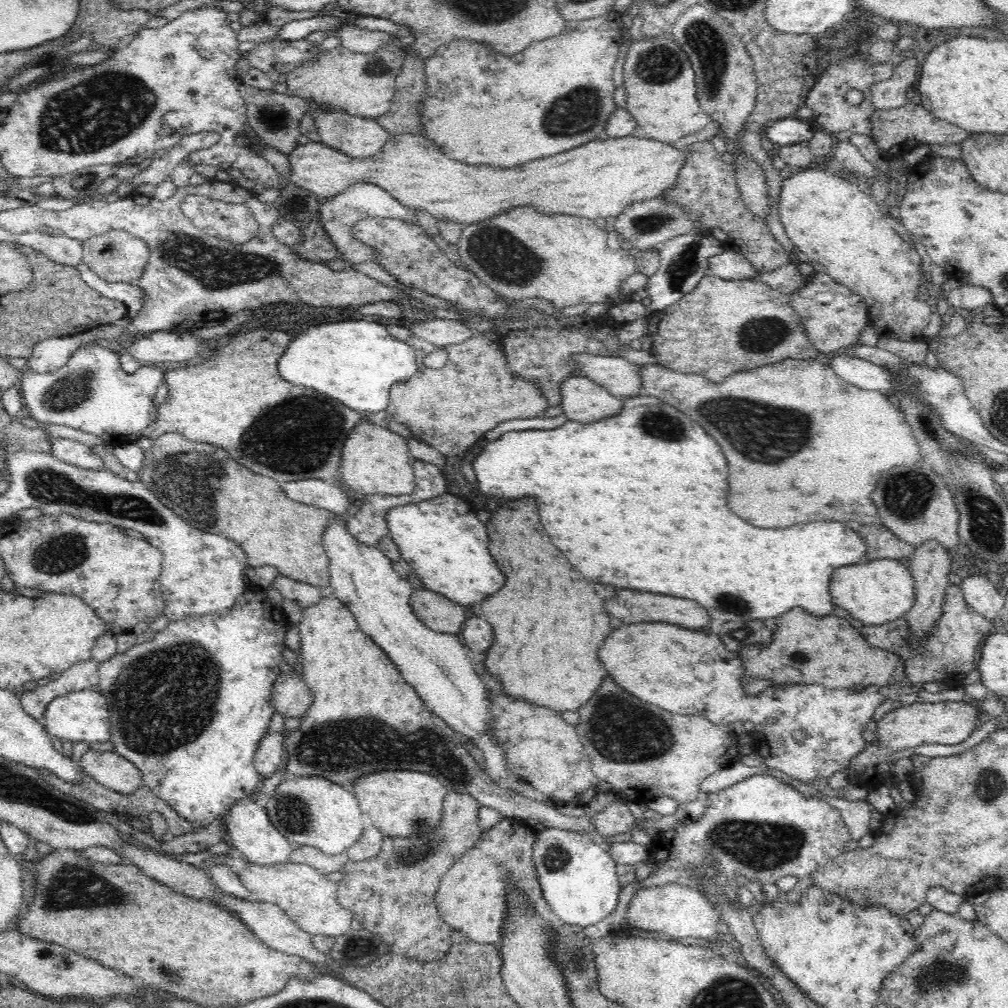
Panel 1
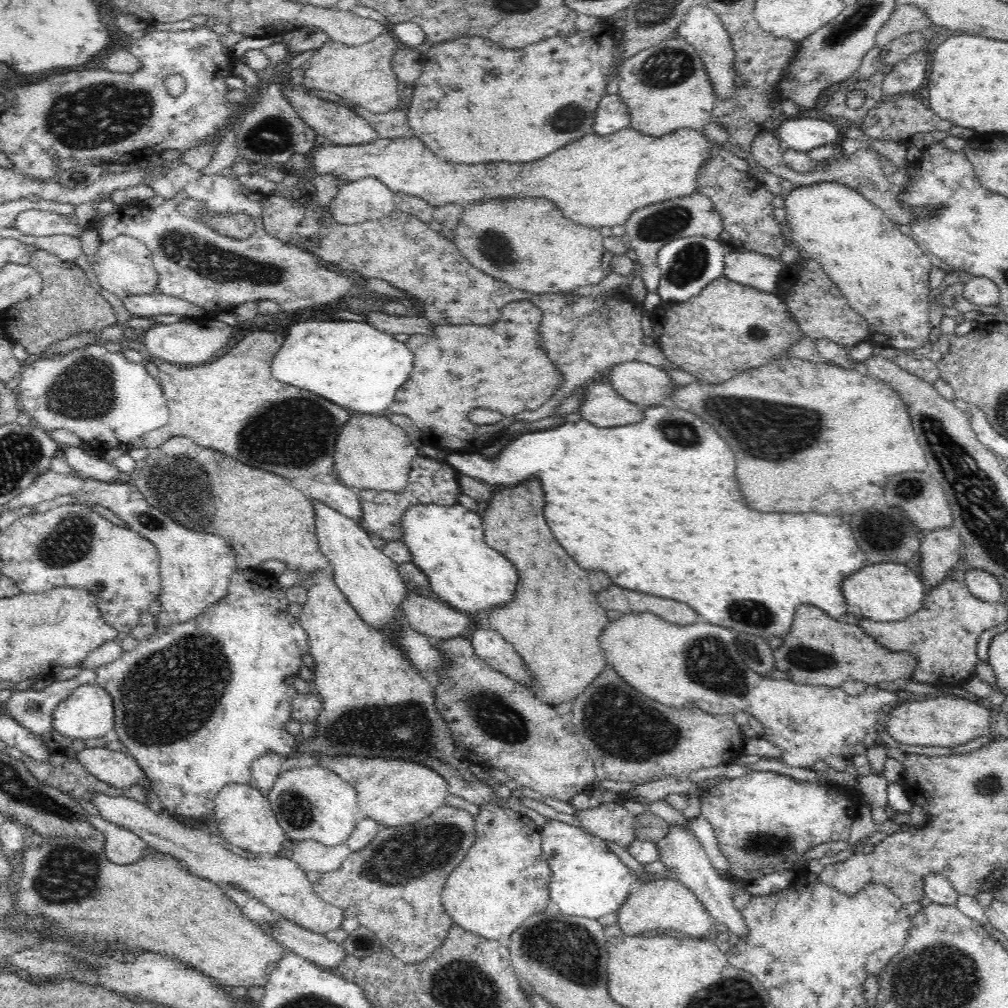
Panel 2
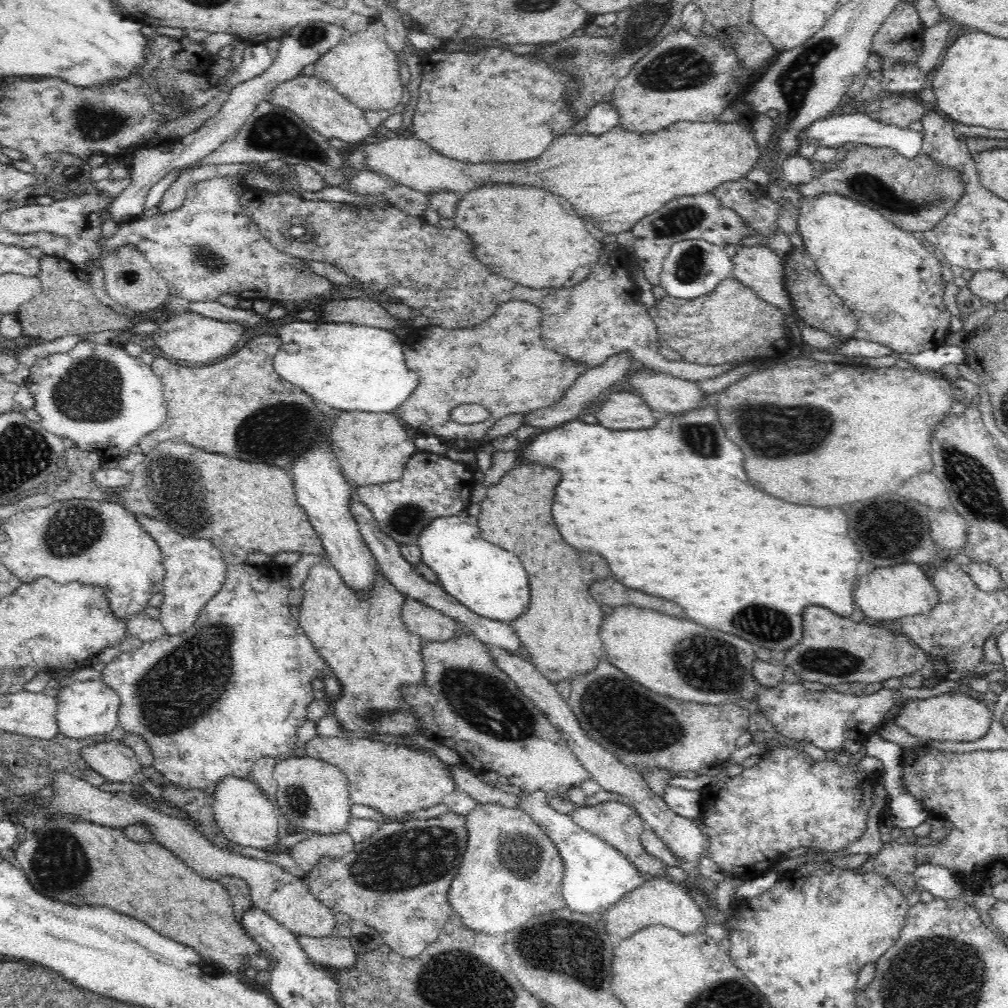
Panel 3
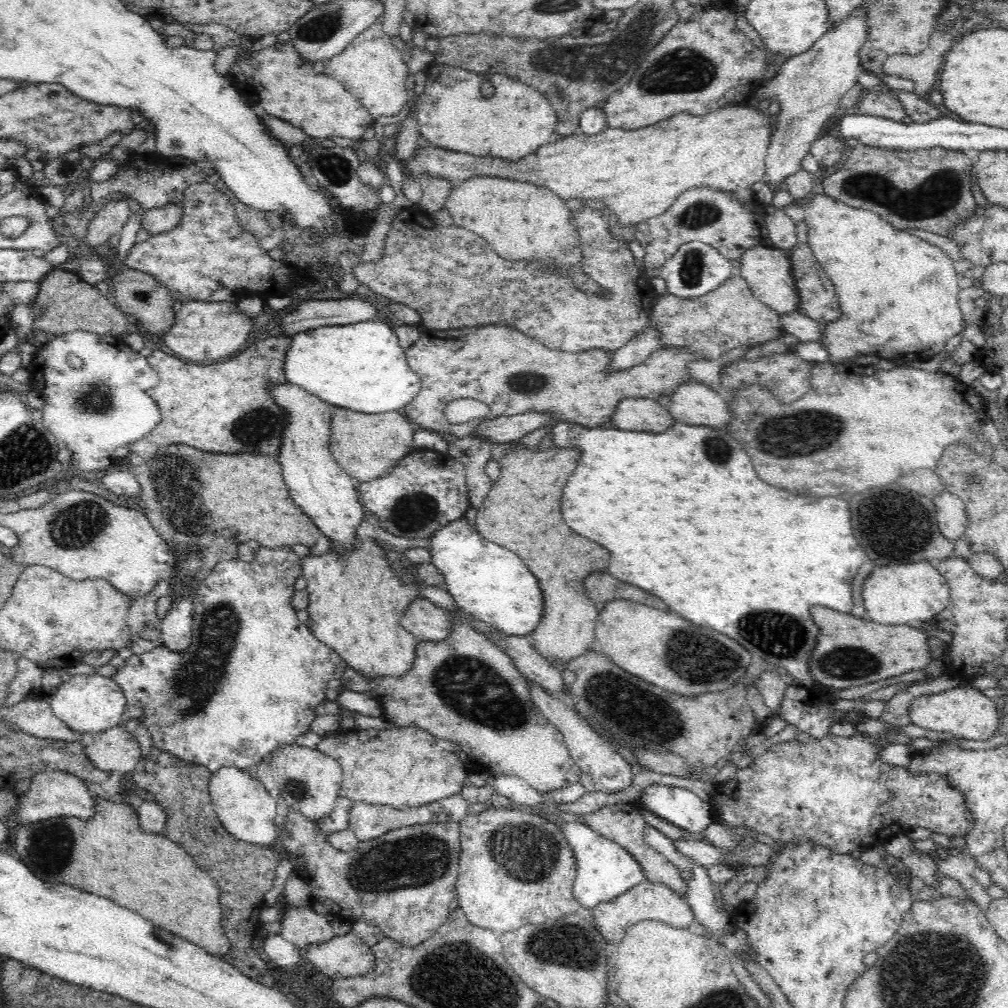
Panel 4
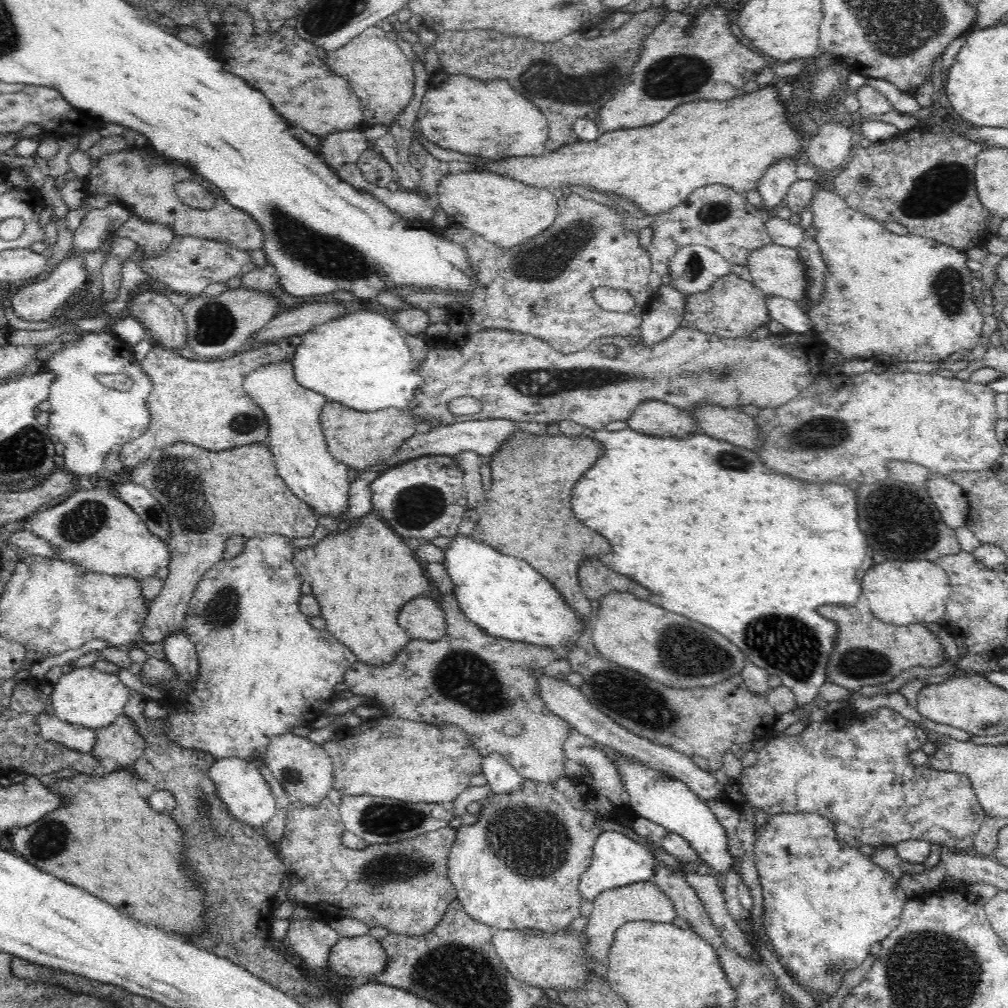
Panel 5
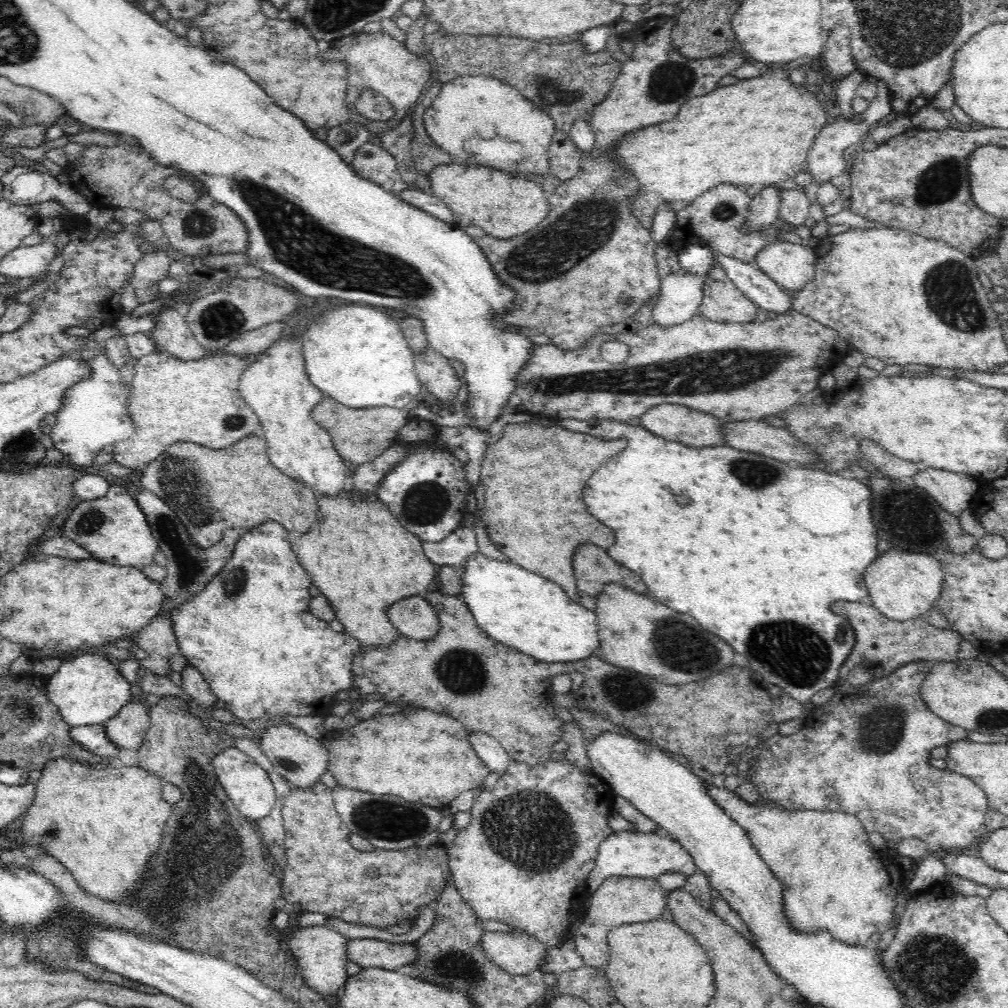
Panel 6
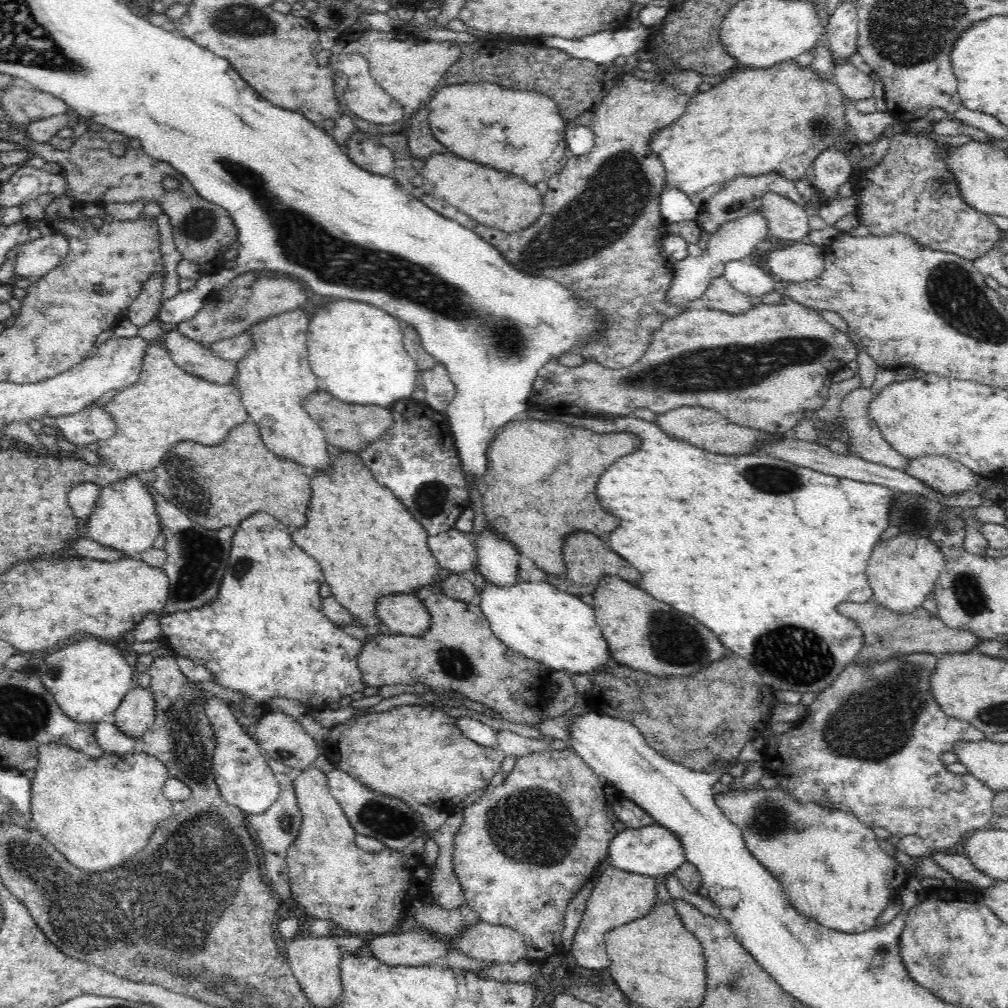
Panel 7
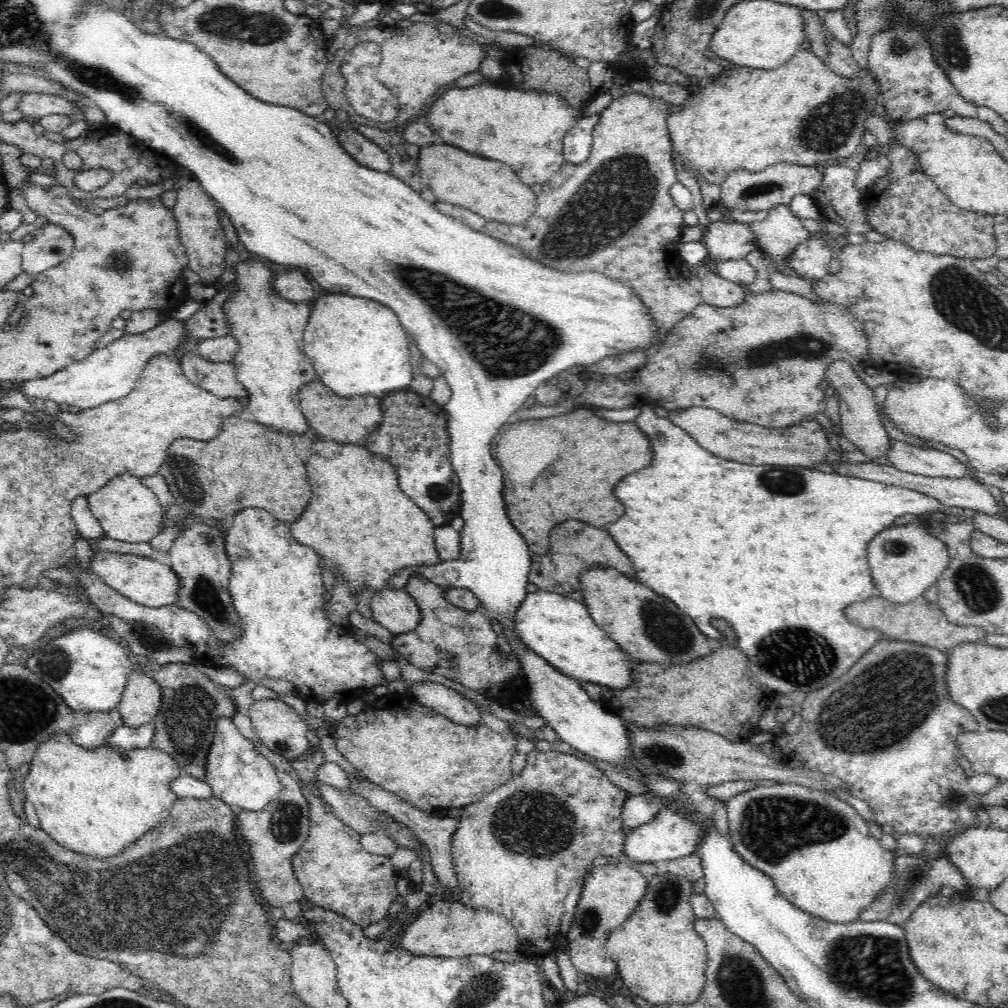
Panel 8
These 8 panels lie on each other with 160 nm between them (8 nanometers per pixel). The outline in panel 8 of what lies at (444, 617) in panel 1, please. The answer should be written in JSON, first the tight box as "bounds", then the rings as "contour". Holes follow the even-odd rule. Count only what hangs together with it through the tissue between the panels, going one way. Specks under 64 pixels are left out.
{"bounds":[370,588,422,635],"contour":[[[404,588],[375,591],[370,608],[372,618],[394,635],[416,630],[422,620],[418,603]]]}

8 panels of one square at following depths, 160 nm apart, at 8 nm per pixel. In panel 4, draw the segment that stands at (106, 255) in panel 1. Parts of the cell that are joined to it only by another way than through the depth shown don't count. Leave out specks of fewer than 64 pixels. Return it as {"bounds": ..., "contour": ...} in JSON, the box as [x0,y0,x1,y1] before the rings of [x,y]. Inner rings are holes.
{"bounds":[110,267,176,338],"contour":[[[128,267],[128,270],[118,270],[110,282],[113,282],[114,286],[115,304],[123,313],[131,317],[133,322],[142,324],[148,332],[158,334],[160,338],[170,330],[176,314],[173,309],[175,300],[172,299],[170,290],[152,275]]]}

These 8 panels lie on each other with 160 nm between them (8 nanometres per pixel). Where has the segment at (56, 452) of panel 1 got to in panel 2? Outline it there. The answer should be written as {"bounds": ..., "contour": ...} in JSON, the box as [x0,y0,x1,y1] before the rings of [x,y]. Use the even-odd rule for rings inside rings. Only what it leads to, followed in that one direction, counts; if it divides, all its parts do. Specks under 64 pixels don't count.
{"bounds":[60,447,125,482],"contour":[[[61,447],[60,456],[83,476],[114,482],[120,482],[125,478],[112,462],[106,461],[102,456],[92,455],[82,447]]]}

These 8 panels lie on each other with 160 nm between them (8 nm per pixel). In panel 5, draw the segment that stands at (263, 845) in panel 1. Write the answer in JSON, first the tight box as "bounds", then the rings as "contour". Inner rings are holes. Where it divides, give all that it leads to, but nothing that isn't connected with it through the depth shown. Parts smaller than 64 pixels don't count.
{"bounds":[209,756,277,831],"contour":[[[237,756],[216,760],[209,770],[209,777],[216,785],[218,796],[227,806],[229,813],[236,820],[263,831],[263,826],[270,822],[277,806],[271,786],[250,761]]]}

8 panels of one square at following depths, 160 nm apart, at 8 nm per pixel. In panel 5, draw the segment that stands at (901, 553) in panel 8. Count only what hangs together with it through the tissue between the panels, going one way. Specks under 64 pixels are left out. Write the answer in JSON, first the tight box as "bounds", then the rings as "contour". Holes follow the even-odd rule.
{"bounds":[862,559,952,626],"contour":[[[928,559],[886,560],[870,568],[862,578],[862,594],[868,598],[871,613],[882,622],[894,626],[939,622],[946,610],[952,585],[945,570]]]}

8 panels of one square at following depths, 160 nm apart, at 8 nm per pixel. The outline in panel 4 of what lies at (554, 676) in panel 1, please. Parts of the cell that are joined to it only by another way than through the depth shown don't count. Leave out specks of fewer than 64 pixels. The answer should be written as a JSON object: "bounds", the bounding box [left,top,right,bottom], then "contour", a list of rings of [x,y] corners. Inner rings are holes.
{"bounds":[475,444,608,661],"contour":[[[518,444],[500,462],[502,476],[477,509],[475,525],[482,538],[516,552],[540,582],[544,601],[541,619],[530,634],[534,648],[548,661],[570,661],[596,647],[595,626],[600,608],[586,594],[585,578],[608,568],[606,548],[574,534],[562,520],[560,496],[580,460],[580,450],[537,450]]]}

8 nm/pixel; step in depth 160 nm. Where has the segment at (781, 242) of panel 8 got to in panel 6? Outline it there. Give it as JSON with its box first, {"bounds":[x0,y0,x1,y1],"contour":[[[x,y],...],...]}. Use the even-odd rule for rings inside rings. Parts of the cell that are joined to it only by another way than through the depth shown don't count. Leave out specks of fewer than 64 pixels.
{"bounds":[780,188,812,226],"contour":[[[800,188],[784,189],[780,192],[780,218],[791,226],[810,223],[810,206],[812,201]]]}

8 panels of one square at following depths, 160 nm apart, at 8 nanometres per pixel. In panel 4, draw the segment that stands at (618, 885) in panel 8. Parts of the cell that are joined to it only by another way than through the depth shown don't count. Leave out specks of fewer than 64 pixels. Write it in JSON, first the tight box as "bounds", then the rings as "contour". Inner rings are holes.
{"bounds":[592,881,696,943],"contour":[[[649,881],[634,886],[608,902],[602,902],[593,911],[592,922],[608,943],[622,942],[622,938],[626,936],[626,930],[638,922],[659,921],[681,929],[688,929],[696,922],[694,912],[685,897],[680,897],[674,890],[660,883]]]}

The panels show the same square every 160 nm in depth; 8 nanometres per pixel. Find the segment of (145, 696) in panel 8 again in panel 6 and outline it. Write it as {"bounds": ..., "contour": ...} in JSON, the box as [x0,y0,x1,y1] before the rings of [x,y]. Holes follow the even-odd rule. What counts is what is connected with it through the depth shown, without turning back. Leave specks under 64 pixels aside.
{"bounds":[106,699,150,750],"contour":[[[132,699],[118,714],[106,721],[106,734],[112,744],[122,750],[139,750],[150,728],[148,708],[143,699]]]}

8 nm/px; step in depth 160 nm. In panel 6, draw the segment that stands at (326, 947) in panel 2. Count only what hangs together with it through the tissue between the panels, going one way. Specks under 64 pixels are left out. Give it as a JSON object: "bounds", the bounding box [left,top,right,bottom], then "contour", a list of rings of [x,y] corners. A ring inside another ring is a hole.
{"bounds":[347,938,417,970],"contour":[[[374,938],[349,939],[347,960],[356,962],[361,969],[378,967],[384,970],[405,970],[417,957],[412,942],[390,943]]]}

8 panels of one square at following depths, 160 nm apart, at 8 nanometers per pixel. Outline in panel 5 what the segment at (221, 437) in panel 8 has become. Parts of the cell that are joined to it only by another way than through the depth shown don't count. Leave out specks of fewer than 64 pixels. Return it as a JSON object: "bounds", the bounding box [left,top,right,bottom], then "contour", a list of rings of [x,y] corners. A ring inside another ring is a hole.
{"bounds":[131,442,318,644],"contour":[[[188,442],[162,447],[154,450],[144,462],[136,465],[131,472],[131,481],[146,487],[162,509],[168,514],[170,534],[167,540],[171,561],[169,575],[165,579],[160,594],[150,603],[145,623],[141,629],[139,641],[142,644],[163,644],[164,638],[176,631],[182,631],[185,626],[185,616],[190,598],[200,582],[200,578],[214,568],[225,554],[225,541],[232,536],[267,537],[270,534],[281,534],[288,538],[308,538],[316,530],[318,515],[310,505],[306,505],[302,498],[298,498],[276,474],[274,458],[270,454],[270,447],[266,444],[252,444],[238,446],[234,450],[210,452],[202,450]]]}

